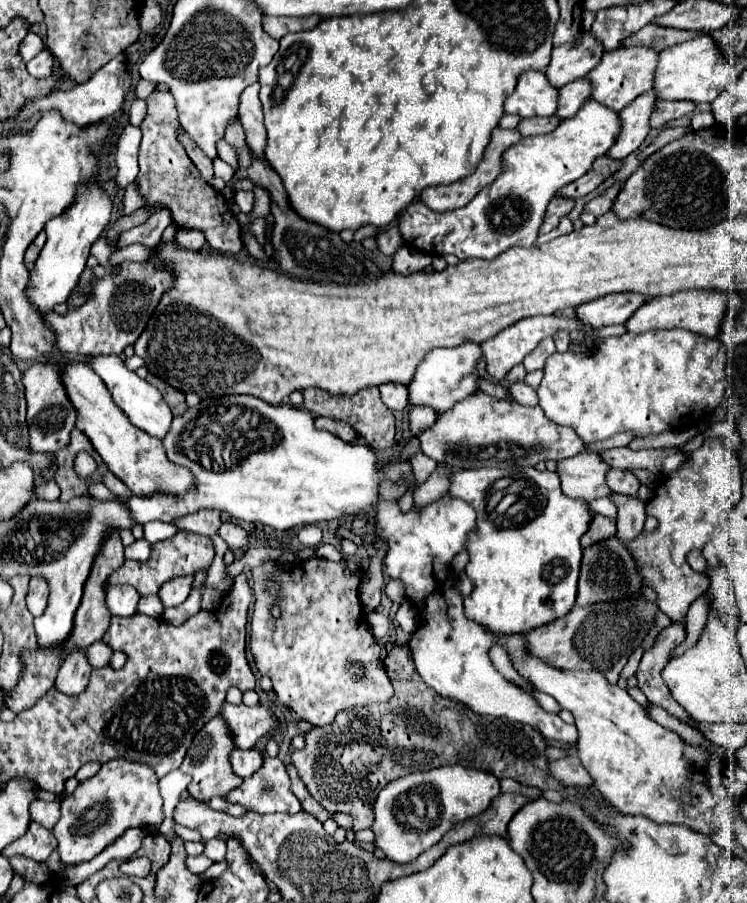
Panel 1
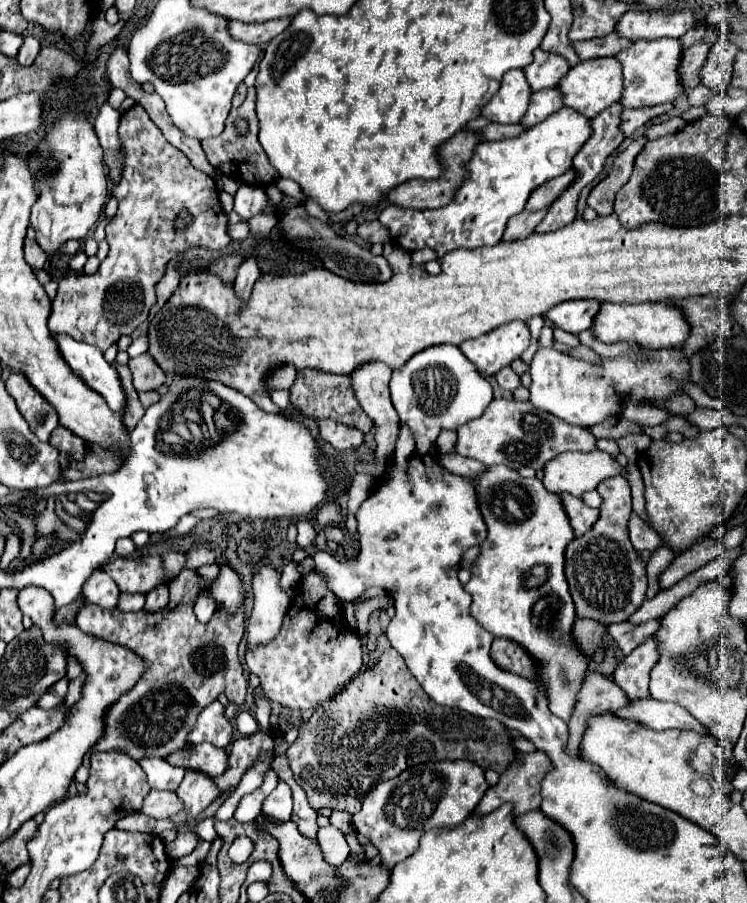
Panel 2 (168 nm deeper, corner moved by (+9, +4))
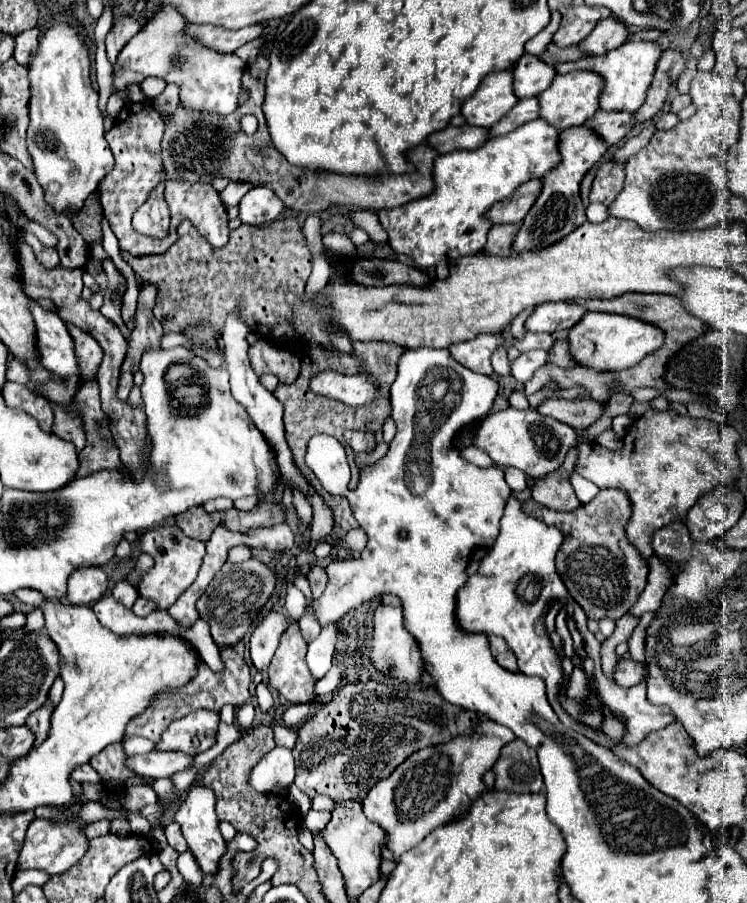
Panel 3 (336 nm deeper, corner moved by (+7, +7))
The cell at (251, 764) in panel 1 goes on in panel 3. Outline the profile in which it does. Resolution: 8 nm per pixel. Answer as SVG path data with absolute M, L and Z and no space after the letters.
M153 750L151 754L145 756L131 756L127 766L137 774L157 780L157 778L169 778L181 770L189 770L193 762L195 754L173 754L173 752Z

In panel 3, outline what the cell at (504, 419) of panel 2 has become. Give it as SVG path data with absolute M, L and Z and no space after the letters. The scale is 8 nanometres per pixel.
M505 408L499 412L489 414L483 424L479 424L477 432L473 434L473 446L485 450L493 462L499 468L515 466L515 468L535 468L533 472L525 472L527 476L541 478L557 468L561 468L561 462L565 460L565 454L577 446L579 434L571 426L543 416L537 410L517 410L517 408Z

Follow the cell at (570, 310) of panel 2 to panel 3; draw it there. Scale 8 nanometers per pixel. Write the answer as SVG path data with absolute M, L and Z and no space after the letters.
M547 302L533 310L525 326L529 332L571 330L571 326L575 326L585 314L587 308L573 302Z

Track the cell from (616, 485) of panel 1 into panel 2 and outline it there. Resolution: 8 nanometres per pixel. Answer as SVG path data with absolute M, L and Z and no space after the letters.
M621 475L609 477L603 483L599 483L597 491L603 497L603 503L599 507L599 519L585 535L581 535L579 539L575 537L567 545L565 577L567 577L569 591L575 601L575 607L577 607L577 617L581 617L581 619L587 617L587 619L595 619L603 625L611 625L611 623L627 621L629 615L633 615L641 607L641 603L645 601L645 591L647 591L647 573L645 573L645 563L641 561L639 553L633 549L633 545L629 541L627 523L629 523L633 509L631 509L631 489L629 489L627 479Z

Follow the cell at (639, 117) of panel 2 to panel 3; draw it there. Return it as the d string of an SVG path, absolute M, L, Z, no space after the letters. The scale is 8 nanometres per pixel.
M597 110L595 116L589 118L585 124L593 128L609 146L613 146L633 130L637 120L635 120L635 114L629 114L629 112Z

